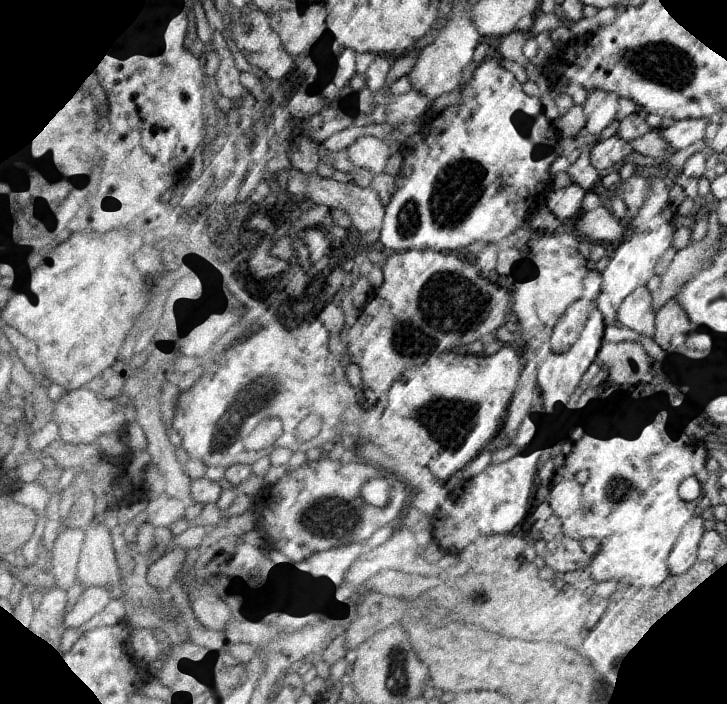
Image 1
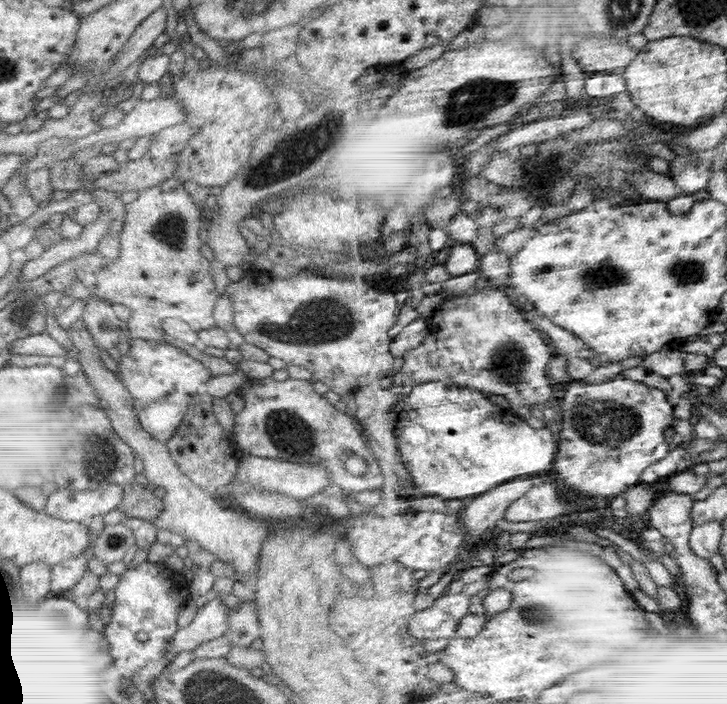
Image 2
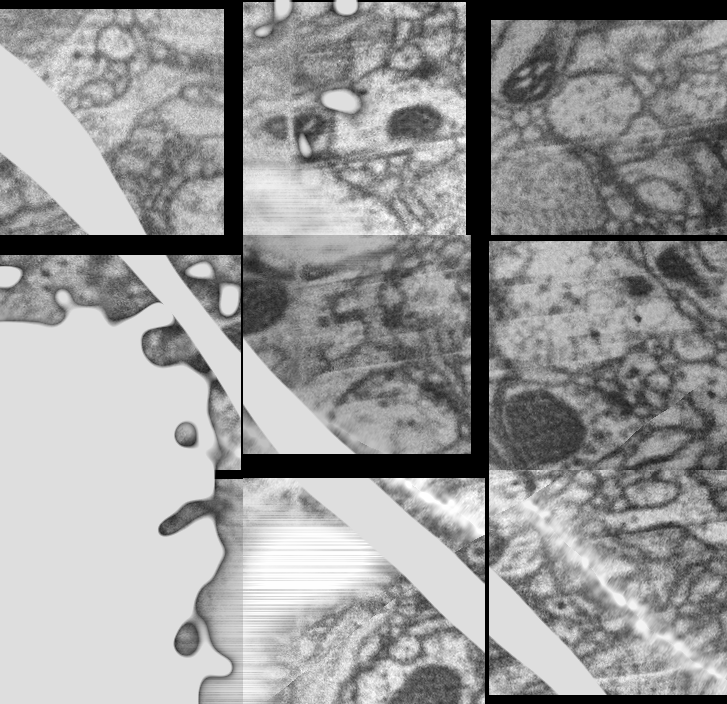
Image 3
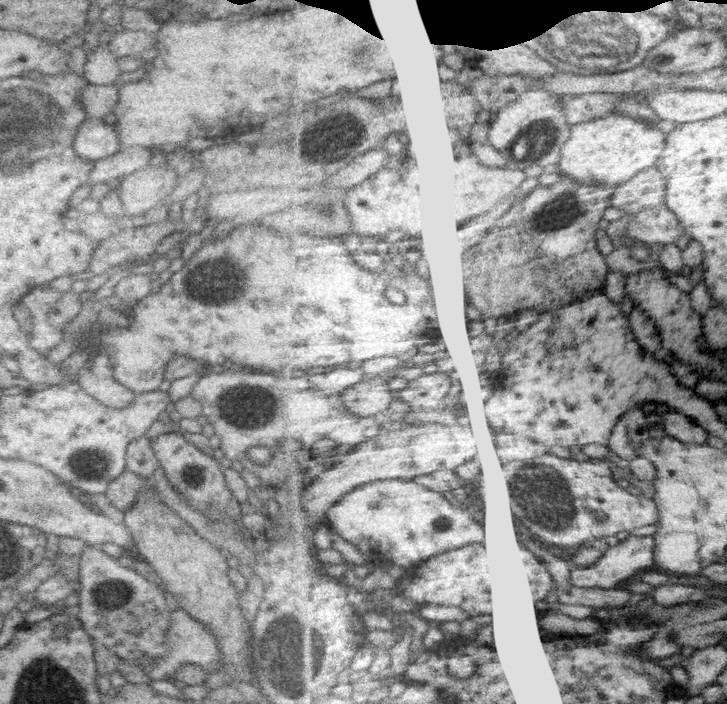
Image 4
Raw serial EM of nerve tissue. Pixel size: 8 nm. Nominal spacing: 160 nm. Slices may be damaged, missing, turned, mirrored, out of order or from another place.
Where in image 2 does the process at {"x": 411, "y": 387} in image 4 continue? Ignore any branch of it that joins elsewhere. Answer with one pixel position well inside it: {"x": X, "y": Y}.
{"x": 483, "y": 344}

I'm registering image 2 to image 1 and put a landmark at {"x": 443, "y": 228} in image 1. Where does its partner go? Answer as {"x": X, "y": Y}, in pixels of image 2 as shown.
{"x": 556, "y": 303}

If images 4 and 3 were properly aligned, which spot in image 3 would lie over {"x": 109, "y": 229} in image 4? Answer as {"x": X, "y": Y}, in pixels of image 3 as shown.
{"x": 112, "y": 130}

